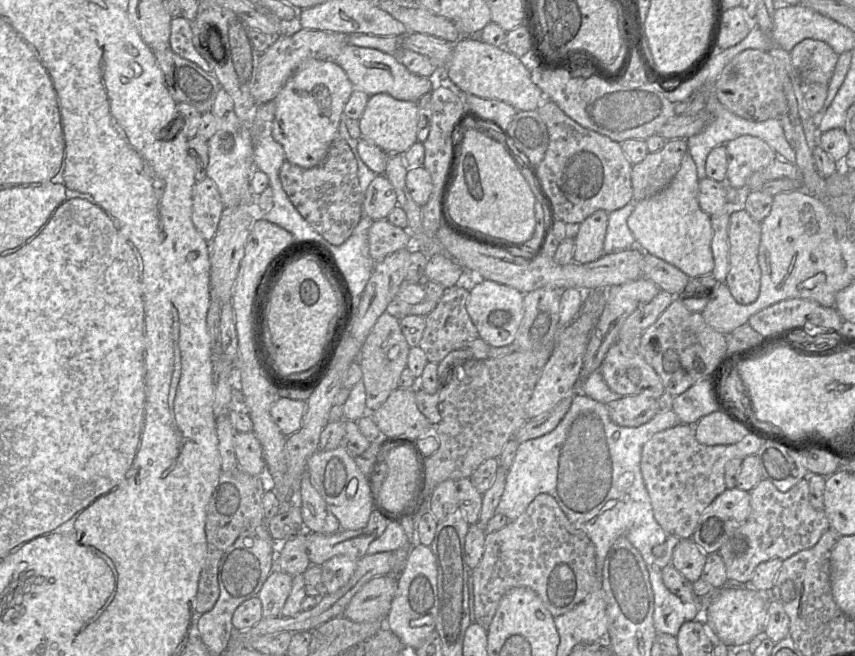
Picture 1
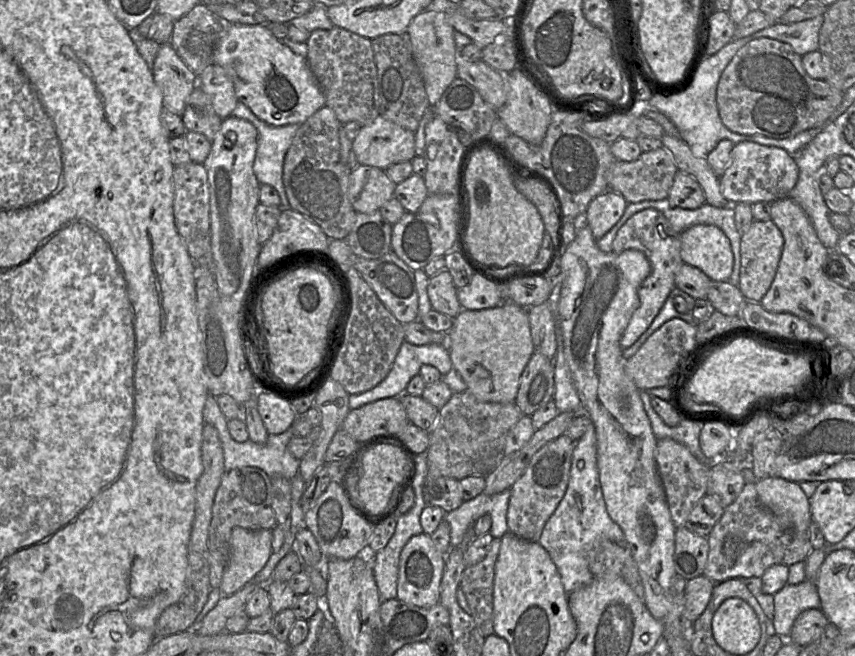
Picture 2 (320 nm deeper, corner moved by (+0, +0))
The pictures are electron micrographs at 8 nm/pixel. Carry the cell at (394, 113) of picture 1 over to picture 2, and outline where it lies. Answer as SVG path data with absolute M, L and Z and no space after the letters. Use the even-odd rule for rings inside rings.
M378 115L371 123L363 125L352 142L352 150L360 165L386 170L389 166L412 161L415 155L415 133Z

